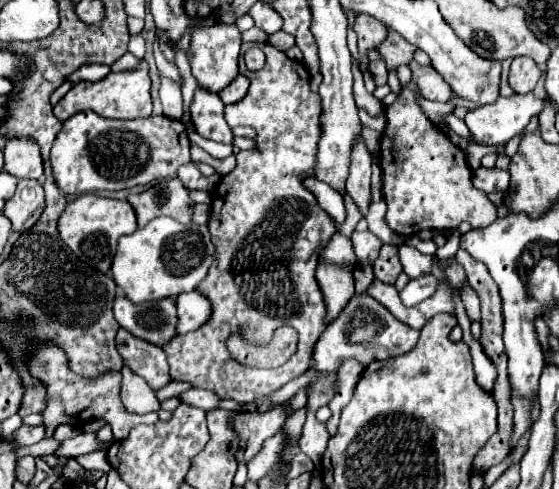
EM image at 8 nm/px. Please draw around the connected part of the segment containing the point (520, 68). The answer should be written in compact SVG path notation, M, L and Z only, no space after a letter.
M516 57L510 67L508 83L514 93L530 93L540 79L538 65L528 57Z

